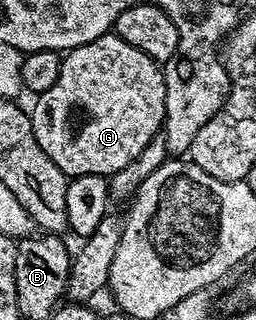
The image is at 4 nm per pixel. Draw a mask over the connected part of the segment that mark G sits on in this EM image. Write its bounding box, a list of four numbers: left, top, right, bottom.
[31,31,167,178]

